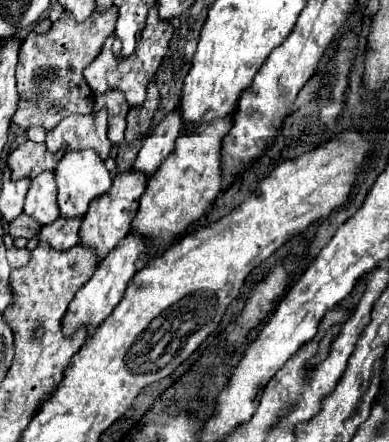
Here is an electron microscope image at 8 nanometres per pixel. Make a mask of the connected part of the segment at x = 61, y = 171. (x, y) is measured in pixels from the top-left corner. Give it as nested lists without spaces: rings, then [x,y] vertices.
[[[85,150],[85,152],[69,152],[61,158],[61,162],[55,168],[55,182],[57,182],[57,204],[61,210],[63,218],[83,218],[89,204],[107,194],[113,180],[103,164],[103,160],[93,152],[93,150]]]

